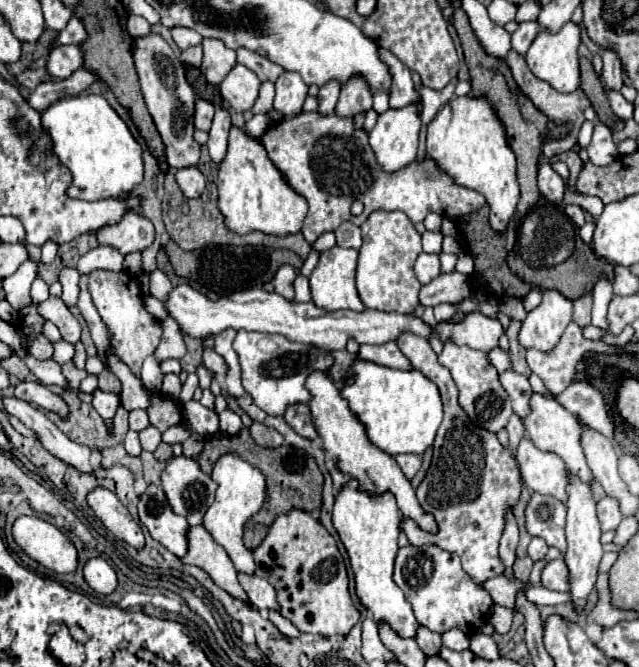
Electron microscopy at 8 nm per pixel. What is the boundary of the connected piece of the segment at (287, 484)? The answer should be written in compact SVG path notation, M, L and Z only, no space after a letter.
M242 428L236 436L224 436L222 440L206 438L204 452L202 452L200 458L220 458L226 452L232 452L232 454L248 460L250 464L258 466L266 474L266 480L268 480L266 504L244 528L244 544L246 544L246 548L256 550L260 546L260 542L264 540L264 536L268 534L268 528L272 526L272 520L276 520L276 516L280 516L284 512L290 512L290 508L300 508L304 512L320 510L324 476L322 476L316 460L312 456L308 456L304 450L288 446L288 444L282 444L280 448L260 448L260 446L256 446L256 442L248 434L248 430Z

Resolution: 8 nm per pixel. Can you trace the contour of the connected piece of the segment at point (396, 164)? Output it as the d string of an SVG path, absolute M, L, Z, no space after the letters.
M416 104L400 110L386 110L378 116L376 126L368 134L376 162L384 172L398 172L416 158L420 134L418 110L420 106Z

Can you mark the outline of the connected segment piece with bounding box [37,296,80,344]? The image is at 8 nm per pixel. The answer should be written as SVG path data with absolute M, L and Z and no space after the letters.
M50 296L48 300L40 303L37 307L38 313L47 321L53 322L62 338L76 344L80 340L80 324L70 314L70 310L60 297Z

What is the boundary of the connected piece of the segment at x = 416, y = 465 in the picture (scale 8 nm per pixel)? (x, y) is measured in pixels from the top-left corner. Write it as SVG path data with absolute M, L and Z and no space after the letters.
M400 454L394 460L398 462L398 466L402 468L402 472L408 480L412 480L416 476L416 472L420 470L420 464L422 464L420 456L416 456L416 454Z

